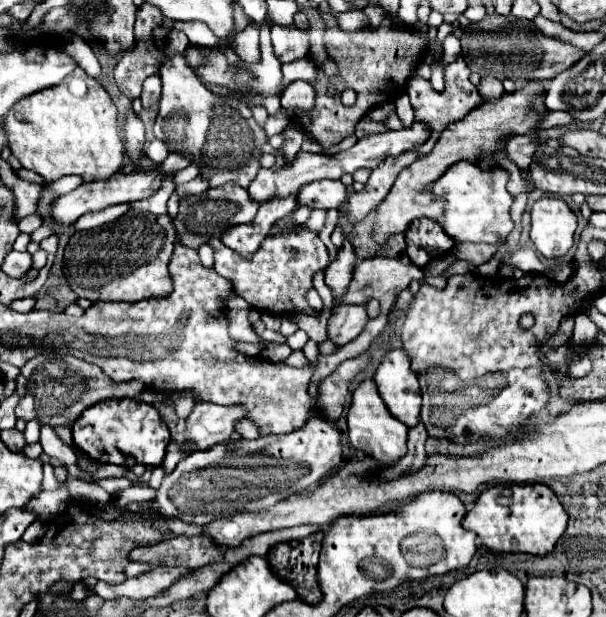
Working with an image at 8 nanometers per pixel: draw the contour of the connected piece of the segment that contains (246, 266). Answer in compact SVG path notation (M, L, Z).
M293 229L289 233L269 235L251 257L237 255L223 245L221 239L209 239L207 245L211 245L215 251L215 271L229 279L235 285L235 293L241 295L253 309L281 317L295 315L297 311L317 315L317 311L313 311L305 301L305 293L311 289L313 275L319 269L325 269L329 263L327 247L317 233Z

